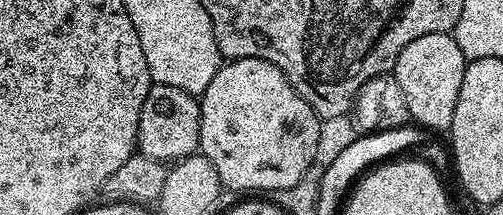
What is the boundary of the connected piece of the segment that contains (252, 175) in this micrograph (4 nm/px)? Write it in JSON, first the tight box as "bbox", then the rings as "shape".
{"bbox":[198,59,320,193],"shape":[[[231,59],[223,62],[216,77],[212,77],[212,85],[208,85],[206,92],[201,95],[200,102],[202,112],[198,146],[201,154],[206,155],[212,165],[216,165],[223,188],[246,191],[242,193],[273,193],[296,185],[296,181],[304,177],[316,153],[320,120],[316,112],[302,100],[300,93],[292,89],[276,65],[263,59]]]}

